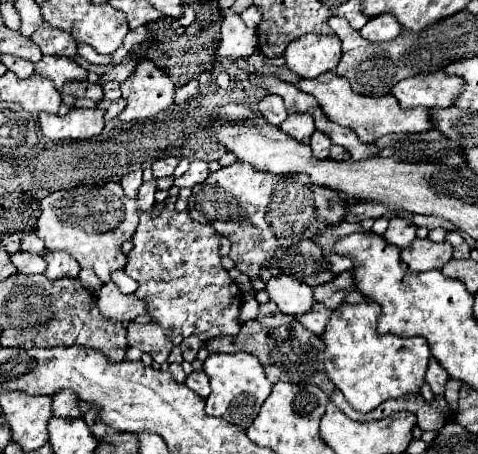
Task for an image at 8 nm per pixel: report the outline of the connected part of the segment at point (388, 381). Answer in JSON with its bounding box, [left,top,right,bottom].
[321,303,431,413]

